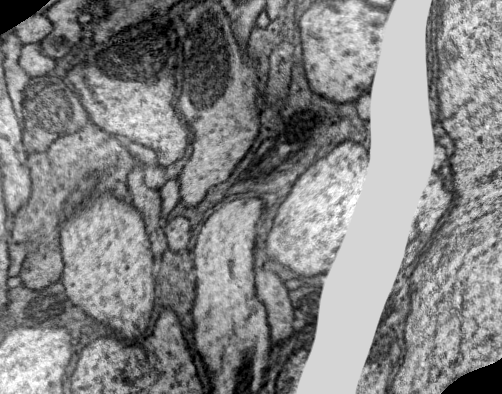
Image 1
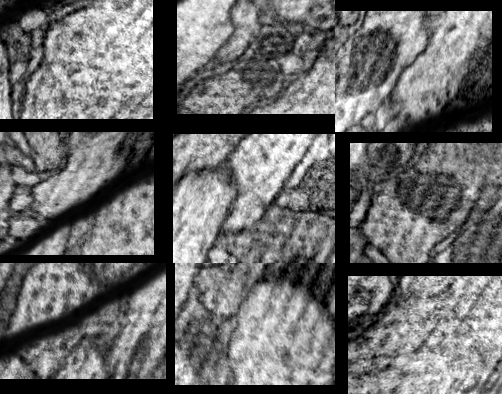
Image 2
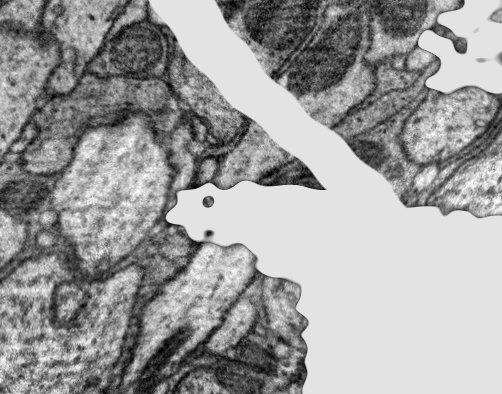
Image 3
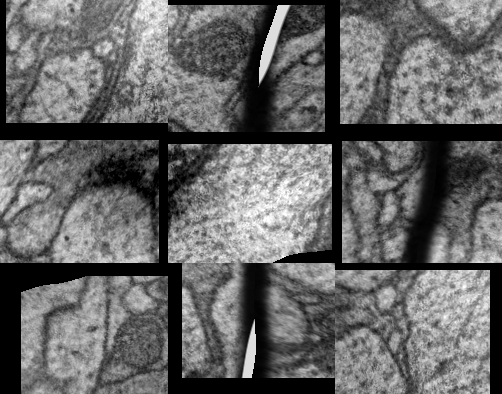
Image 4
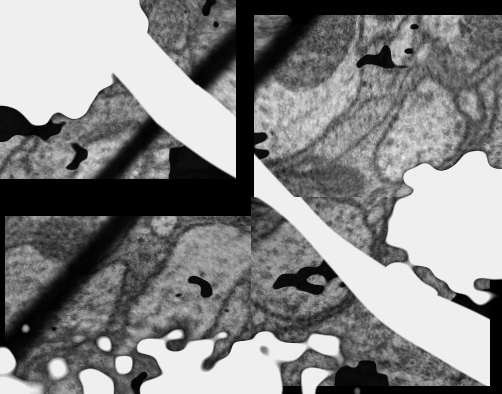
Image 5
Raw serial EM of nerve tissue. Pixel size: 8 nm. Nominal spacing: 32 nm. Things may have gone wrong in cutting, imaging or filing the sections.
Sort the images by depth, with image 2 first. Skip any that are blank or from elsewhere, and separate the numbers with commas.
2, 4, 1, 3, 5

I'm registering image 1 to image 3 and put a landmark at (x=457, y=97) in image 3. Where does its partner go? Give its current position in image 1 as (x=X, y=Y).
(x=332, y=21)

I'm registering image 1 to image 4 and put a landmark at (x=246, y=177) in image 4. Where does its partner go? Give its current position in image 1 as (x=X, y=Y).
(x=472, y=232)

